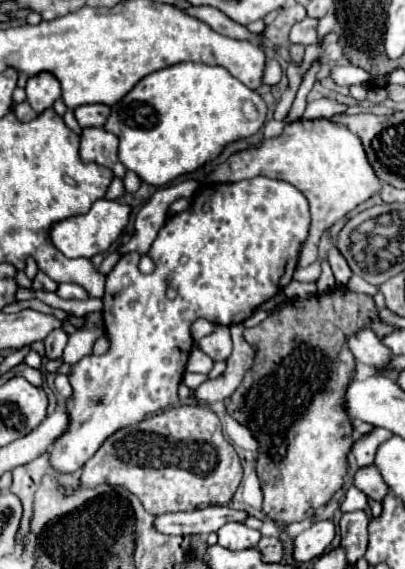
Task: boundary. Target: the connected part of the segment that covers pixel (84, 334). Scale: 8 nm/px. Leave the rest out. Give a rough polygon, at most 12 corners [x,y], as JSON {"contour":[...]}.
{"contour":[[97,327],[71,333],[63,361],[73,365],[89,355]]}

